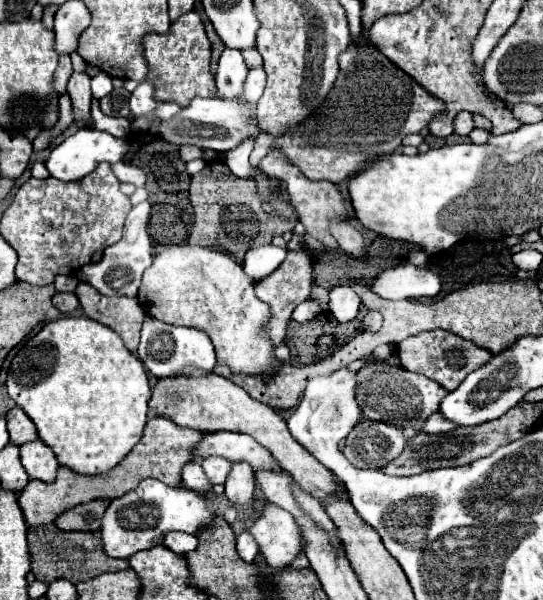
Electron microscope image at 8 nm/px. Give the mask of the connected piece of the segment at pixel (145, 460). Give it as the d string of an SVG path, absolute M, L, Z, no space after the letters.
M150 417L138 445L134 445L134 449L128 453L128 457L114 469L110 469L102 475L80 475L66 467L60 467L54 483L28 481L28 485L18 495L18 505L24 513L24 521L26 521L26 525L52 523L58 515L62 515L68 509L74 509L76 505L82 505L82 503L88 503L94 499L122 497L124 493L134 489L146 477L154 477L166 485L180 485L180 481L182 481L180 471L188 461L192 461L192 445L196 445L196 441L200 441L200 437L202 437L200 431L178 427L166 417Z

